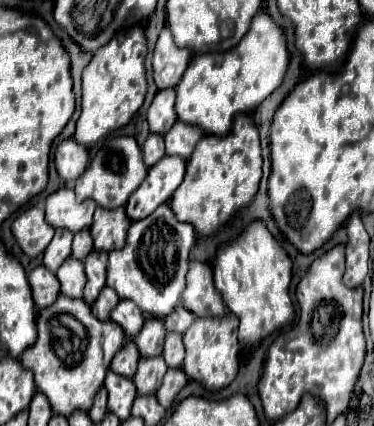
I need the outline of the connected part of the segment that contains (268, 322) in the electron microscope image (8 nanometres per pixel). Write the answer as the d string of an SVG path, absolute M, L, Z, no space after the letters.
M260 221L250 223L238 239L218 251L214 263L214 283L228 311L238 317L238 337L242 345L258 345L276 329L294 321L294 303L288 291L290 281L292 261Z

